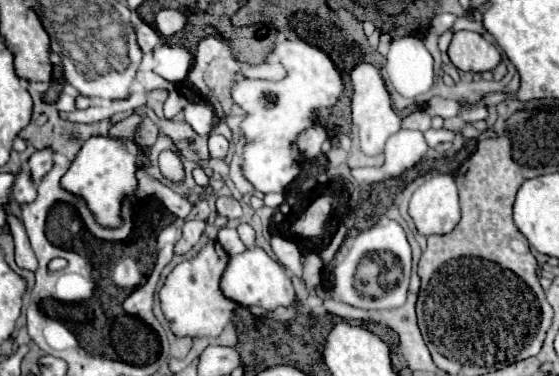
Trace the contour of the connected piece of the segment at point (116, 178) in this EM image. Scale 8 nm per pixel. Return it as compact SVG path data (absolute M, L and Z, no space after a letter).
M91 136L81 144L69 170L63 174L61 188L73 196L81 196L99 226L119 228L123 224L121 216L123 200L137 192L137 170L139 170L137 158L147 154L149 148L141 148L141 144L127 138Z

